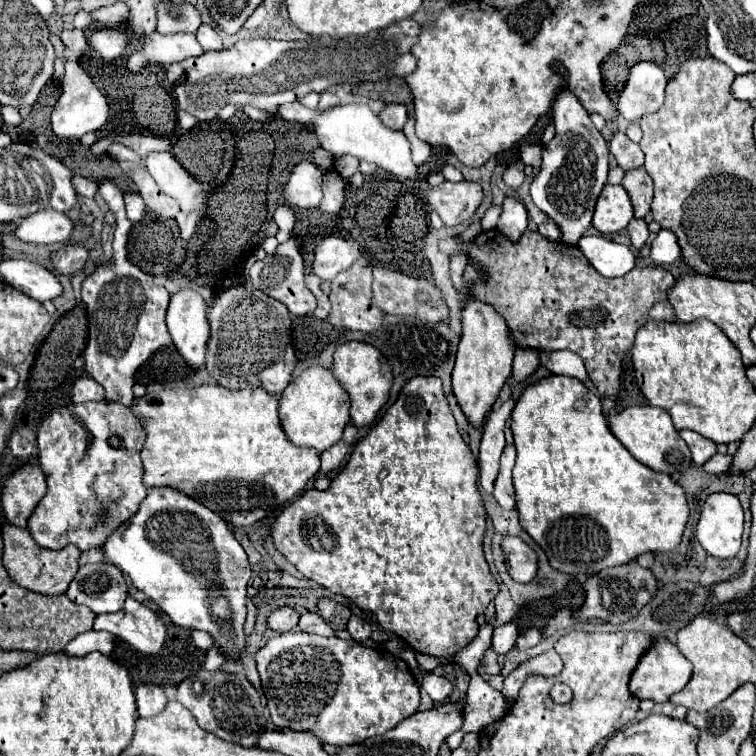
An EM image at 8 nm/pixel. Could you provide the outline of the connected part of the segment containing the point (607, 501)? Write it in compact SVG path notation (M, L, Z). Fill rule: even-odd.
M547 376L541 382L529 386L523 390L521 398L515 404L515 410L511 414L511 430L515 434L515 448L517 448L517 462L513 468L513 484L515 484L515 498L517 498L517 512L519 512L519 522L521 528L545 550L549 564L553 570L567 574L567 576L589 576L589 574L599 574L601 570L609 566L623 566L631 560L635 560L639 554L645 552L671 552L681 544L683 530L689 522L689 504L685 490L673 482L673 478L667 472L655 472L647 468L645 464L639 464L615 436L611 436L611 430L607 428L607 420L601 414L601 402L599 398L589 392L583 382L569 378L569 376Z

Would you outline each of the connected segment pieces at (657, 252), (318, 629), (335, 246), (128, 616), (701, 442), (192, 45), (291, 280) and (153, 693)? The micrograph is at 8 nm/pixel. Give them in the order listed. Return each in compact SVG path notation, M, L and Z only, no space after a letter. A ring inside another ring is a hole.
M661 230L651 244L651 260L659 266L673 264L681 258L681 248L677 244L677 236L671 230Z
M307 612L299 618L299 630L321 634L321 636L337 636L337 632L327 622L323 622L319 614L313 614L313 612Z
M327 236L317 244L313 272L321 280L333 280L339 272L351 266L359 258L359 244L355 240L343 240L339 236Z
M127 596L123 610L115 614L99 614L93 628L111 632L141 654L157 654L167 636L157 614L137 602L133 596Z
M681 430L679 434L687 442L687 446L691 450L691 456L693 456L693 462L699 464L699 466L705 464L717 452L717 444L715 442L703 438L703 436L699 436L699 434L691 432L691 430Z
M153 32L147 40L141 52L133 54L129 58L129 68L133 72L139 72L147 62L159 62L159 64L171 64L181 62L191 56L201 56L203 48L197 42L195 34L159 34Z
M291 238L287 244L279 246L273 256L265 260L256 261L256 250L249 256L245 263L245 272L248 280L259 290L267 290L271 298L283 302L293 316L305 316L311 314L317 306L317 300L305 284L305 268L302 253L297 248L297 242Z
M139 684L135 688L135 698L137 698L137 710L141 718L159 714L167 704L167 696L163 688L155 684Z

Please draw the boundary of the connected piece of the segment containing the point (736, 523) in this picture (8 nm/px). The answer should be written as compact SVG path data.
M711 494L703 506L697 540L715 558L733 558L741 546L743 510L733 494Z

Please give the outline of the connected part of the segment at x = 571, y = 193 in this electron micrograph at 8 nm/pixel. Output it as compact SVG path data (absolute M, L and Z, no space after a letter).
M563 88L553 102L555 138L543 146L543 164L531 184L531 198L561 230L561 242L577 246L579 238L591 226L593 210L601 188L607 184L609 172L609 142L593 126L589 112Z

